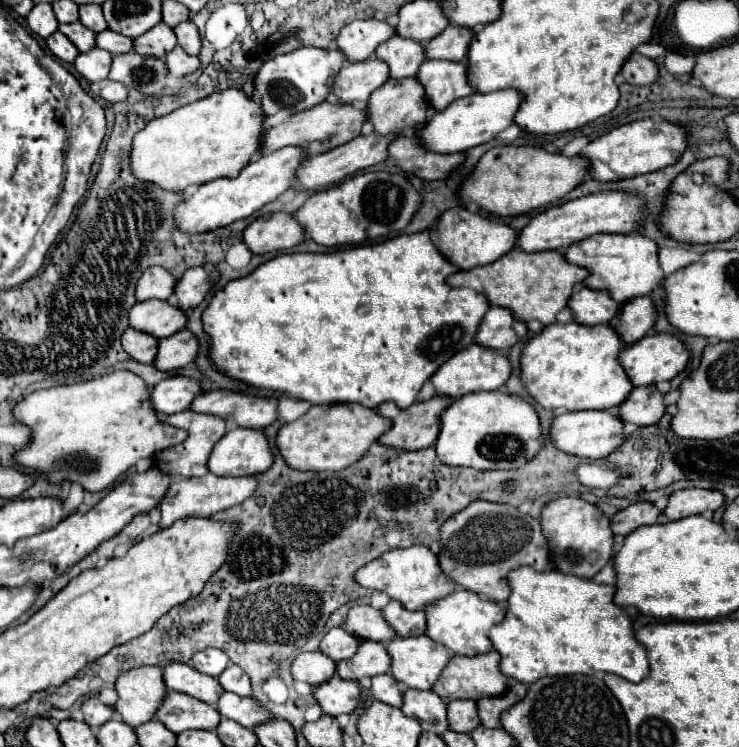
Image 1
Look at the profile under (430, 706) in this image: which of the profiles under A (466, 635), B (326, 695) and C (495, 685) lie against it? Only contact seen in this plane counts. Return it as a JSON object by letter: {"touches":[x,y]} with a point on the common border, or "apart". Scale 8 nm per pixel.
{"A":"apart","B":"apart","C":{"touches":[439,695]}}

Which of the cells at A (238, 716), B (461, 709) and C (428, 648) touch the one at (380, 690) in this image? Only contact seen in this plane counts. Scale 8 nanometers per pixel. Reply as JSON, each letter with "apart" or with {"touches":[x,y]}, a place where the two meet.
{"A":"apart","B":"apart","C":{"touches":[396,680]}}

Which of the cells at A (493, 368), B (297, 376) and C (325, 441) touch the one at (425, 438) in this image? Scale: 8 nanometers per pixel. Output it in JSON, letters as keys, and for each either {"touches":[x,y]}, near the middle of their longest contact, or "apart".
{"A":{"touches":[445,396]},"B":{"touches":[396,404]},"C":{"touches":[386,418]}}

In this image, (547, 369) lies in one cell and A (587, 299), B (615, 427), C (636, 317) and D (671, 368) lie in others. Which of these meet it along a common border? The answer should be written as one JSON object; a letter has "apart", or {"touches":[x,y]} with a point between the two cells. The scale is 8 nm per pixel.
{"A":{"touches":[590,325]},"B":{"touches":[585,410]},"C":{"touches":[617,333]},"D":{"touches":[624,369]}}

